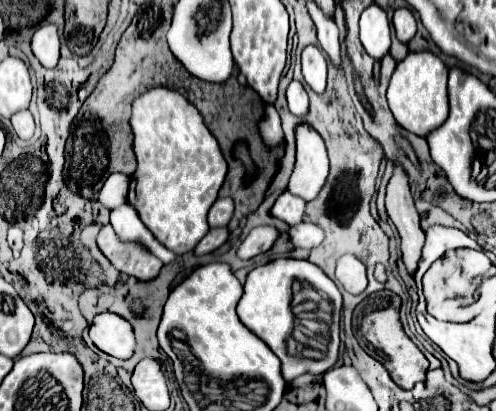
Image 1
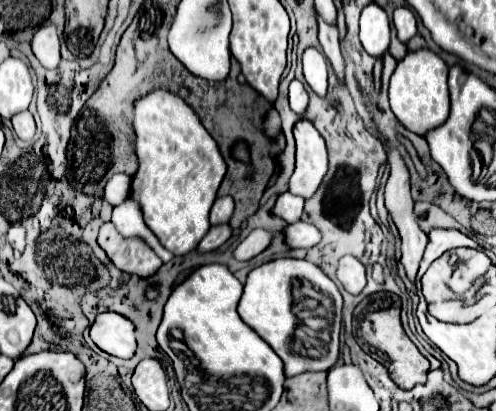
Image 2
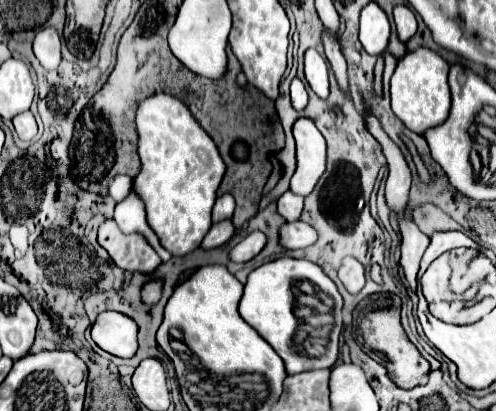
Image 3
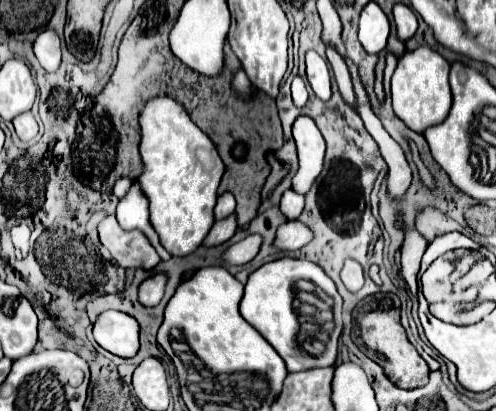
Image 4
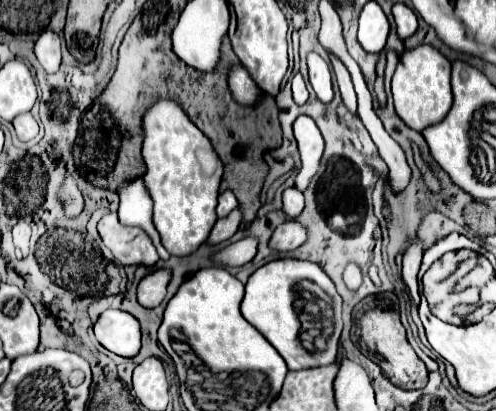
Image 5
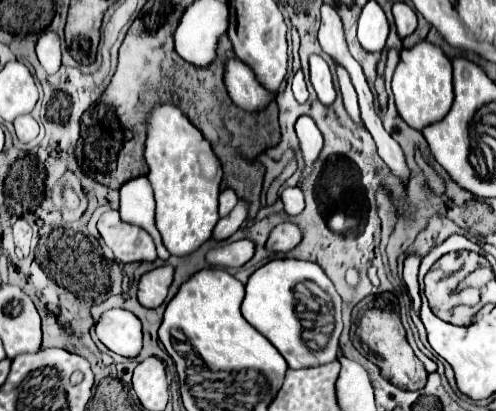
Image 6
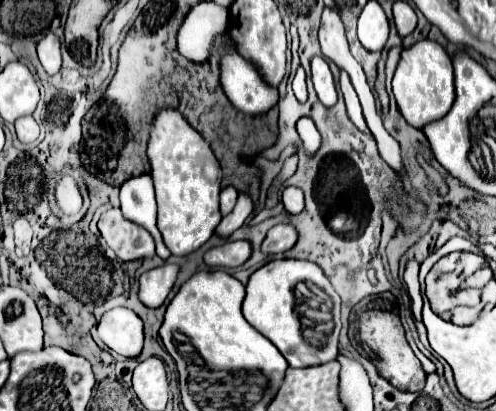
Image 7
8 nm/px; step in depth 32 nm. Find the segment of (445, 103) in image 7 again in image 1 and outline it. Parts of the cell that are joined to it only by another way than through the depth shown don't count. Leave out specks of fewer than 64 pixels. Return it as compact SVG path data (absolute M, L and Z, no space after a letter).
M410 52L402 62L398 62L386 92L390 112L394 114L398 126L416 136L426 136L436 126L442 126L442 122L448 118L446 78L448 68L432 52Z

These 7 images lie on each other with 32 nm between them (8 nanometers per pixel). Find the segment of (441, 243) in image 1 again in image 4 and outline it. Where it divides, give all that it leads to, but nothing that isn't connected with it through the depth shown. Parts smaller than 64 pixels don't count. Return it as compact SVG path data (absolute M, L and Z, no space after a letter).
M448 232L448 234L440 234L436 236L430 246L426 248L424 252L424 258L422 258L422 268L420 268L420 274L424 274L424 270L438 258L442 256L444 252L448 250L456 250L456 248L480 248L472 238L464 236L462 232Z

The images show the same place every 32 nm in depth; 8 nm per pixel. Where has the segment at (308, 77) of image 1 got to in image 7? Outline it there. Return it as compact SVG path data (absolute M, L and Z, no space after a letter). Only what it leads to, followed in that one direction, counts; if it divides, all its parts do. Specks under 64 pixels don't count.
M314 56L310 60L310 66L312 66L312 84L316 88L316 94L320 98L320 102L324 106L334 106L336 104L336 88L334 88L334 78L332 78L332 72L326 64L326 60L322 56Z

